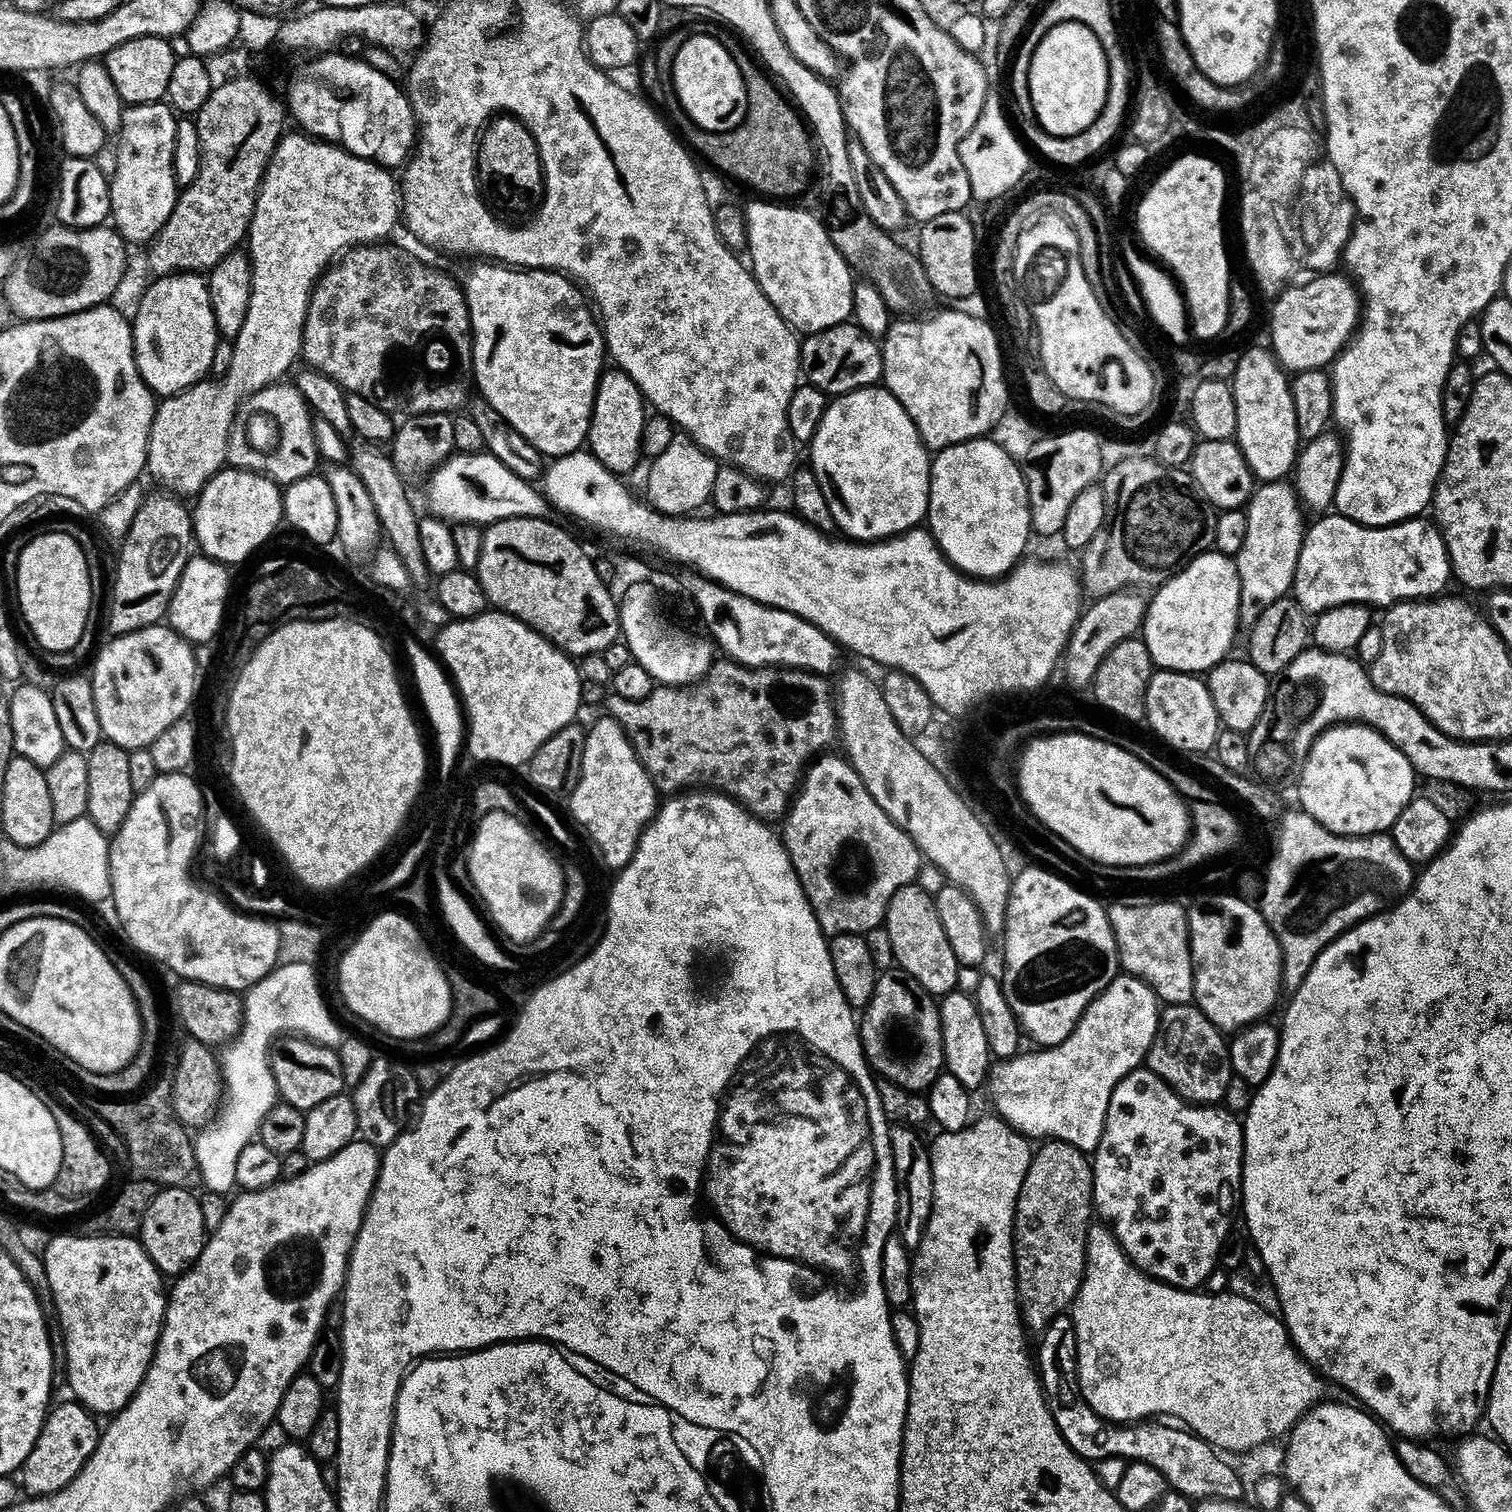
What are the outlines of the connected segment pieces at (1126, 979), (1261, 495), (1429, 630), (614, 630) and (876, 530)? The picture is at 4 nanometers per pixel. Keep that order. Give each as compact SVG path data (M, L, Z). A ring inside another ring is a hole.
M1121 974L1115 982L1103 992L1086 1010L1086 1014L1078 1022L1078 1026L1074 1030L1074 1034L1066 1042L1062 1042L1056 1048L1050 1048L1041 1051L1041 1056L1027 1056L1021 1054L1011 1060L1006 1060L997 1063L991 1069L990 1075L986 1080L986 1091L992 1095L992 1104L996 1107L995 1115L1001 1120L1005 1120L1011 1128L1016 1129L1017 1132L1029 1137L1048 1136L1044 1138L1051 1138L1056 1142L1063 1142L1066 1144L1073 1144L1075 1148L1080 1149L1085 1154L1095 1153L1096 1148L1100 1144L1101 1138L1104 1137L1104 1123L1108 1117L1108 1107L1110 1106L1110 1098L1114 1094L1114 1090L1120 1085L1124 1077L1129 1076L1132 1072L1137 1071L1145 1063L1149 1049L1152 1048L1153 1042L1156 1040L1156 1035L1160 1031L1160 1021L1162 1019L1162 1001L1156 995L1155 990L1150 987L1144 980L1140 980L1137 976L1129 976Z
M1268 482L1257 487L1246 511L1246 546L1242 546L1234 559L1240 575L1240 623L1250 630L1270 605L1289 595L1284 588L1284 580L1295 585L1296 567L1304 545L1306 523L1304 524L1305 509L1302 501L1295 487L1288 482Z
M1452 594L1445 595L1443 598L1433 598L1431 600L1422 600L1419 602L1405 602L1402 604L1394 604L1391 608L1387 609L1383 613L1384 616L1384 641L1380 644L1380 653L1376 656L1376 661L1370 664L1370 675L1377 688L1388 693L1389 696L1401 696L1404 700L1409 700L1420 713L1425 716L1428 721L1435 726L1442 734L1446 734L1450 738L1455 740L1463 740L1465 742L1474 742L1474 706L1500 706L1496 704L1496 700L1490 700L1490 698L1482 698L1480 702L1476 700L1474 692L1474 652L1484 652L1484 650L1478 650L1478 648L1484 648L1484 646L1476 646L1480 642L1476 640L1497 640L1499 634L1496 633L1496 629L1492 627L1491 623L1487 619L1484 620L1467 604L1464 600L1455 600Z
M518 516L499 520L485 531L478 575L482 590L486 590L489 605L506 616L521 620L527 628L545 636L551 644L573 658L592 658L621 643L620 604L612 597L609 585L598 574L596 560L584 553L584 548L564 528L544 518Z
M863 388L835 397L828 405L826 418L822 418L822 426L818 426L810 451L810 467L826 494L826 502L836 519L836 528L844 531L841 533L845 537L856 542L879 542L903 536L925 523L932 489L930 452L924 447L924 439L910 414L906 414L902 402L898 402L887 388Z

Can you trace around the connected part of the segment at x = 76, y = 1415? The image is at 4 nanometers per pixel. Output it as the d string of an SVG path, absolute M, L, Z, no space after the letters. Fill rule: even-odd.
M57 1403L49 1411L42 1434L24 1464L22 1477L24 1476L24 1484L32 1491L33 1497L53 1496L55 1492L71 1486L79 1478L80 1471L85 1468L88 1460L95 1454L97 1446L100 1445L102 1428L101 1425L96 1425L97 1417L83 1404L71 1403L60 1405Z

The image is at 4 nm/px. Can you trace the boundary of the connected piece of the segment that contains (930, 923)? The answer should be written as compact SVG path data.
M919 883L906 886L894 894L888 907L888 940L892 943L892 952L903 971L910 973L914 979L934 998L949 996L958 989L958 974L961 964L942 930L942 918L938 918L935 895L920 888Z

